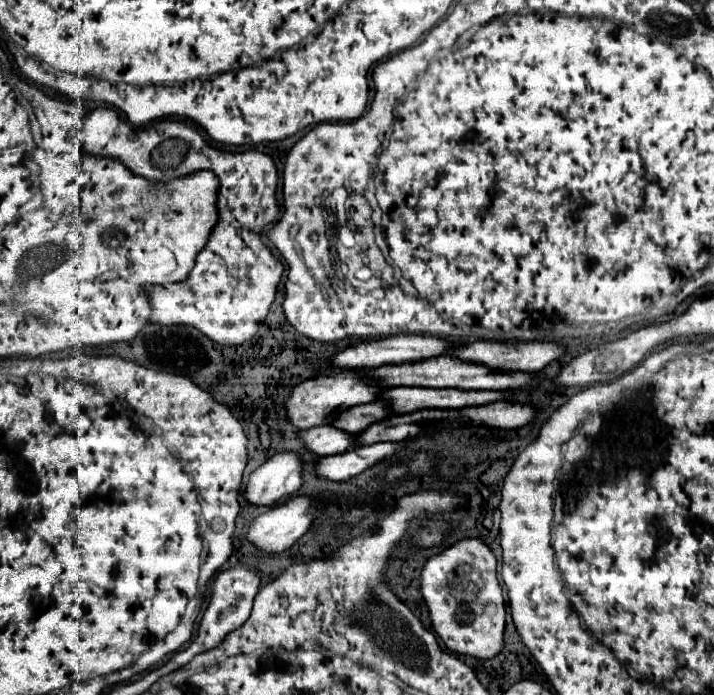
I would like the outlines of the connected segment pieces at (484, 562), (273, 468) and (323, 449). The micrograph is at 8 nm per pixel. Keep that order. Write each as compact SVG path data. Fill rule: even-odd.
M463 539L443 549L443 557L429 557L421 571L421 593L431 611L433 629L447 649L479 659L489 659L503 649L505 601L495 577L495 555L479 539Z
M277 453L257 467L243 491L243 497L257 507L275 505L295 493L303 483L301 461L295 453Z
M321 425L321 427L313 427L307 431L299 431L297 433L299 439L305 443L305 447L315 453L315 455L337 455L337 453L345 453L349 449L355 447L355 435L339 431L335 427L329 425Z

